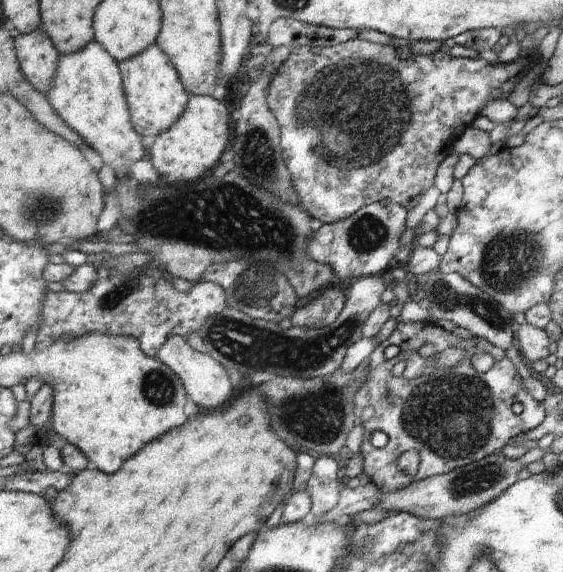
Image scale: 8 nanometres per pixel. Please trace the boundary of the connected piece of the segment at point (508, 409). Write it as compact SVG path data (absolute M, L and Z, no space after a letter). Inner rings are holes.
M431 322L396 323L390 337L370 354L370 364L358 382L360 389L352 397L354 415L358 420L366 407L374 409L374 415L368 421L360 422L367 435L360 451L364 460L363 471L368 473L380 493L395 492L408 487L413 481L445 474L480 461L498 453L512 438L528 433L544 421L544 404L528 395L522 387L520 374L500 347L476 336L461 338ZM426 343L434 343L438 352L448 349L448 346L458 347L464 351L464 359L450 369L434 369L434 363L440 357L436 354L411 380L390 374L391 367L402 361L403 353L411 350L412 357L418 357L416 351ZM390 345L400 347L401 354L386 359L384 349ZM478 351L494 357L493 367L485 373L479 373L472 367L472 355ZM518 402L523 406L520 414L512 410L512 405ZM374 431L386 433L386 446L376 448L370 443L368 436ZM404 451L416 451L420 455L418 472L414 476L404 474L398 467L398 458Z

